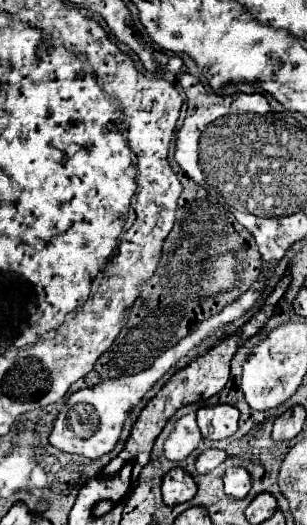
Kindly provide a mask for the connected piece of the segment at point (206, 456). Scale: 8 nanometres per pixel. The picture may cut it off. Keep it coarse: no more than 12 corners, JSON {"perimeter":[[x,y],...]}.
{"perimeter":[[206,449],[196,459],[198,473],[212,471],[224,461],[220,449]]}

